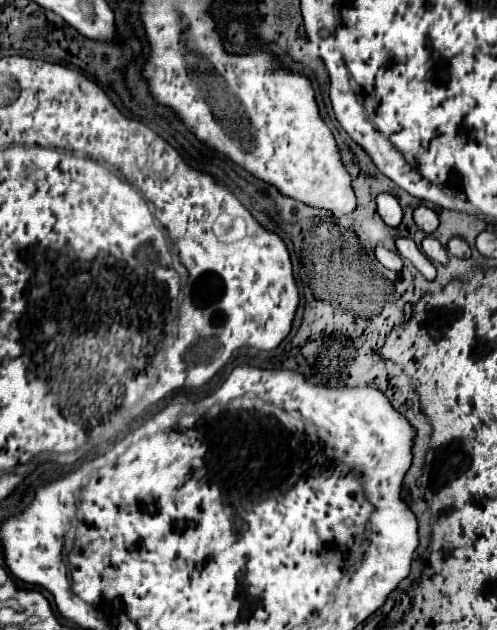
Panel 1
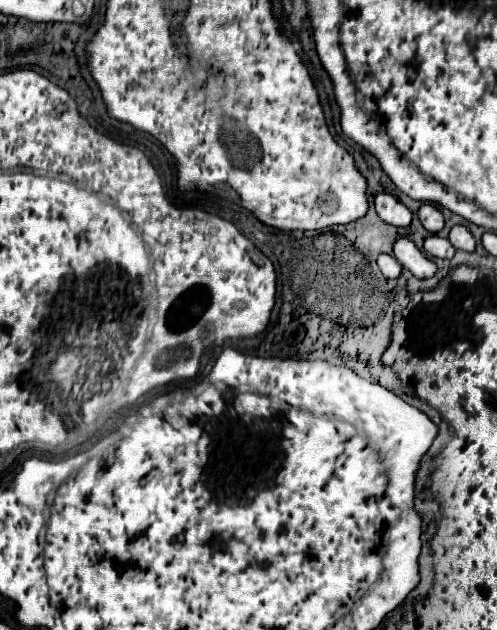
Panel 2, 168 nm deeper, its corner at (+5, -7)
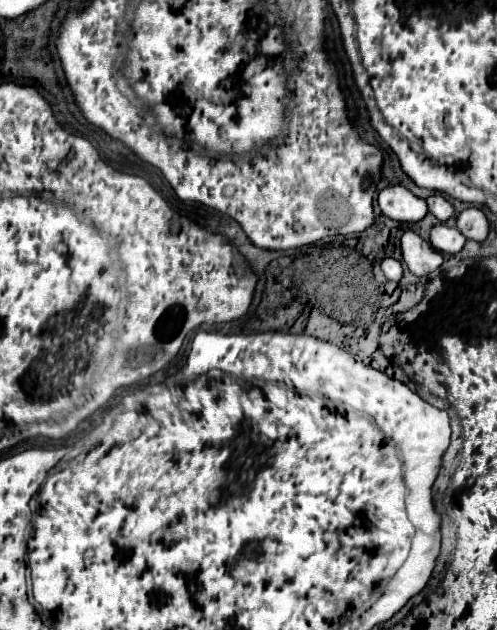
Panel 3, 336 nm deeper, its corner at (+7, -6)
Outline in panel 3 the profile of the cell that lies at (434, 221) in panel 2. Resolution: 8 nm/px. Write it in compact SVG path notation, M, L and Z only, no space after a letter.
M430 195L428 199L426 199L426 205L428 205L428 211L440 221L440 223L444 223L444 221L448 221L452 215L454 215L454 207L450 205L450 201L444 197L444 195Z

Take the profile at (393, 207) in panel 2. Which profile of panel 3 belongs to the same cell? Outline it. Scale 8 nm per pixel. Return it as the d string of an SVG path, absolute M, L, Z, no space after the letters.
M392 185L380 191L378 195L378 205L380 211L400 223L416 223L426 215L426 201L414 197L406 187L402 185Z

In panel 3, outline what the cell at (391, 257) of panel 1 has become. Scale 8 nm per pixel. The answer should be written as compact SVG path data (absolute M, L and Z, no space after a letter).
M384 257L380 267L382 267L382 273L384 273L390 281L400 281L400 279L402 279L402 265L400 265L396 259Z

